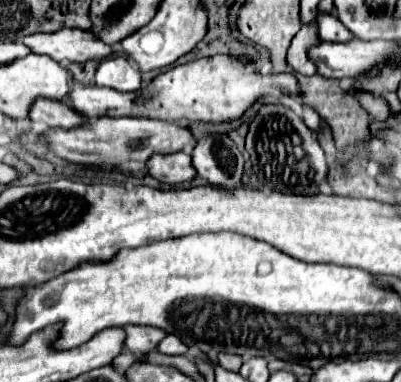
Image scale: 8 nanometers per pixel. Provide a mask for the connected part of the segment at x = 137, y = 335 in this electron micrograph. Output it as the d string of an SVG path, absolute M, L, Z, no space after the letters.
M127 325L125 335L127 335L125 347L131 353L147 353L147 351L153 351L167 333L161 329L145 327L145 325Z

